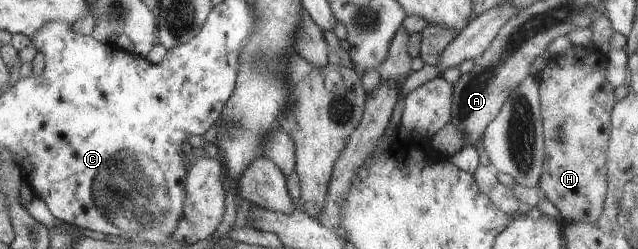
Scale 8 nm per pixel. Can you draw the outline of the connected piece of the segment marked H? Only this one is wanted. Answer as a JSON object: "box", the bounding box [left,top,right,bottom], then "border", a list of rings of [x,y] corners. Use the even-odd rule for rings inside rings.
{"box":[535,45,617,222],"border":[[[577,45],[561,54],[550,55],[535,76],[538,86],[538,106],[543,128],[543,160],[539,184],[541,192],[555,206],[564,222],[595,222],[602,212],[606,198],[607,175],[605,148],[610,140],[611,108],[617,101],[613,88],[605,78],[607,57],[592,46]]]}

